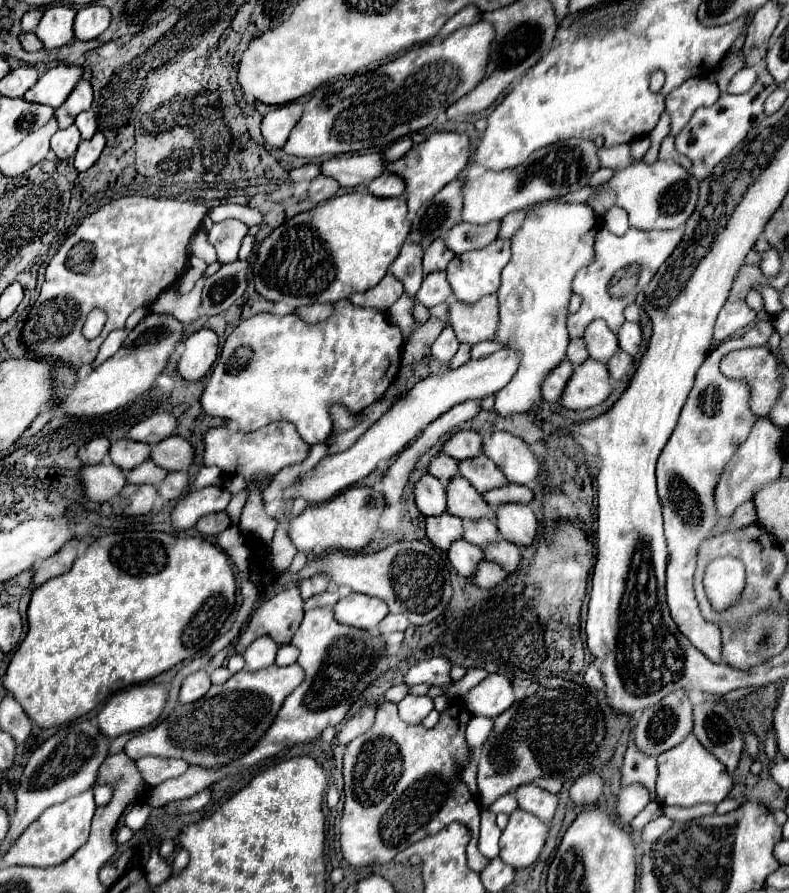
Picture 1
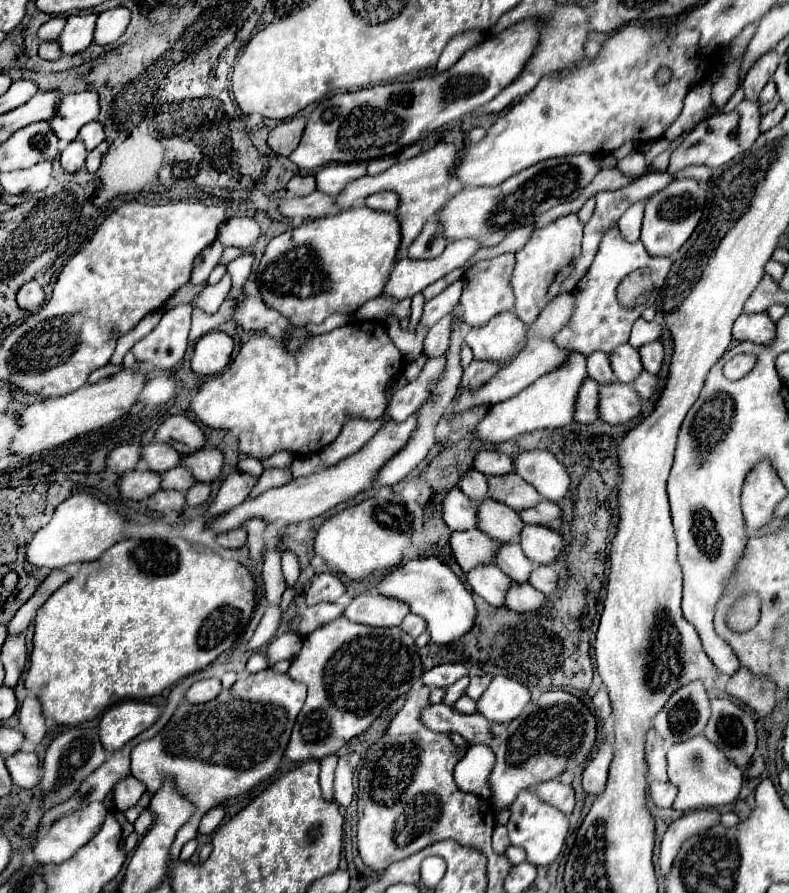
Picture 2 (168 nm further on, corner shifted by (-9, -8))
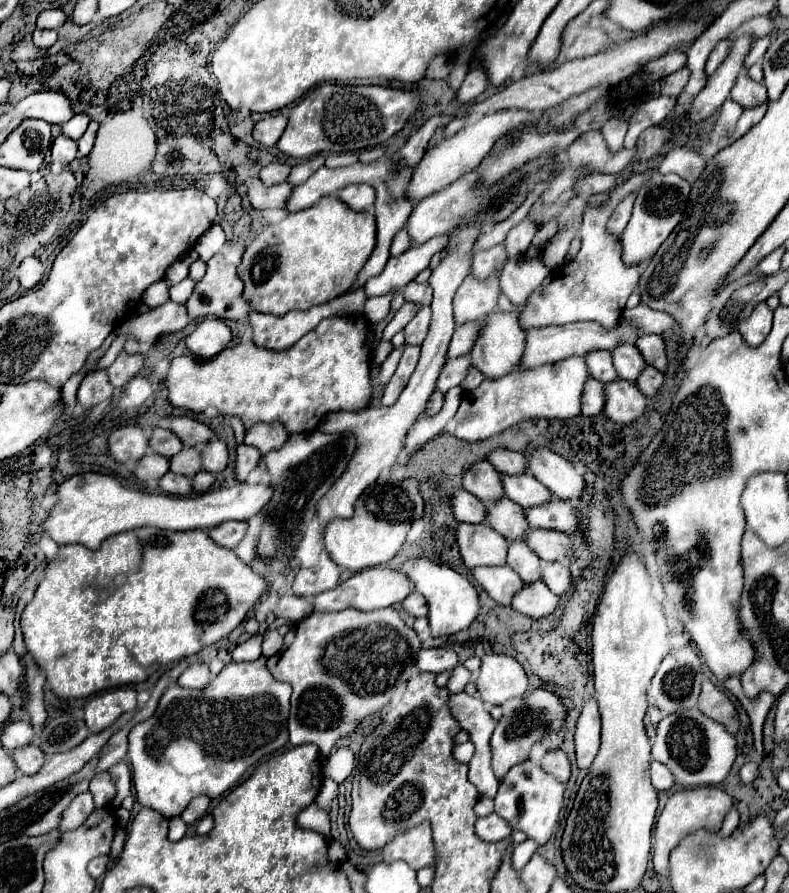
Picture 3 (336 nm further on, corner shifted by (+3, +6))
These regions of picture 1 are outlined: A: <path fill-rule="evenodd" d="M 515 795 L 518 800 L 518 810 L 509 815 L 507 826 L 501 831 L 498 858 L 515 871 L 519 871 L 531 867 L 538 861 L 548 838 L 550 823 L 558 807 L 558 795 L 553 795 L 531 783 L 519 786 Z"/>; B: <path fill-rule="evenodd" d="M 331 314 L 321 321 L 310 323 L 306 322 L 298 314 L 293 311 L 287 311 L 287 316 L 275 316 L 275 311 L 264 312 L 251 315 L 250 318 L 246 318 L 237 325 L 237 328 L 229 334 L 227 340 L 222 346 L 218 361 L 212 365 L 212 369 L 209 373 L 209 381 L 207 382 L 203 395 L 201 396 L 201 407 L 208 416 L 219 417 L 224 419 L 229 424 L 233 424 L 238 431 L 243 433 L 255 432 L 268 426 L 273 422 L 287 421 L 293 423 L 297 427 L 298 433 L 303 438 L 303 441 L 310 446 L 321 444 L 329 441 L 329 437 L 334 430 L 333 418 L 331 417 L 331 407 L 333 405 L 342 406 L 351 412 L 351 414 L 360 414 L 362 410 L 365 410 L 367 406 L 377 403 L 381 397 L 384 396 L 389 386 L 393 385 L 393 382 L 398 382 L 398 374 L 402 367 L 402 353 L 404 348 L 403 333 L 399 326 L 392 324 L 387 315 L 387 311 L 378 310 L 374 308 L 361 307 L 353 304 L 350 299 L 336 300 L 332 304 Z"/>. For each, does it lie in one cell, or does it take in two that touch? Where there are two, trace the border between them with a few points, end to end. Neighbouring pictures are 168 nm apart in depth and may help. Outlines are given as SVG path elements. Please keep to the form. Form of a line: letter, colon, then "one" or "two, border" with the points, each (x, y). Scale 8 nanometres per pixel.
A: two, border (518, 809), (525, 809), (542, 821), (549, 823)
B: one

